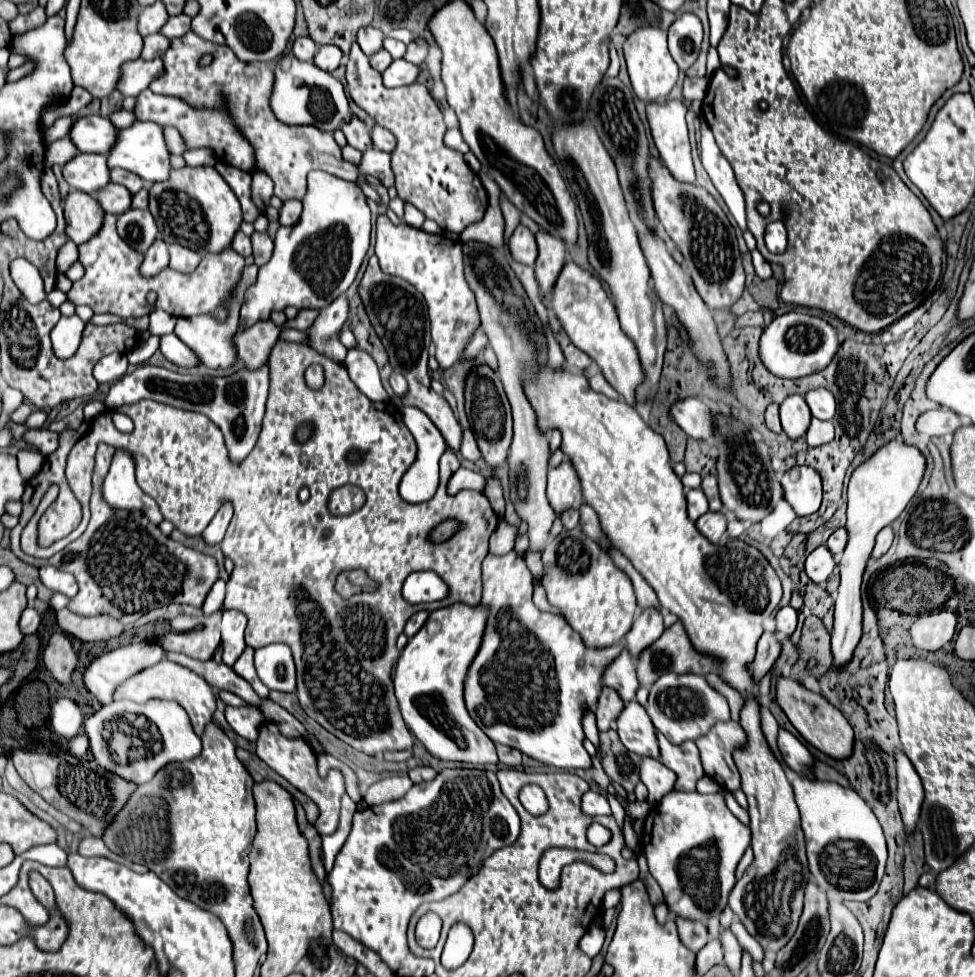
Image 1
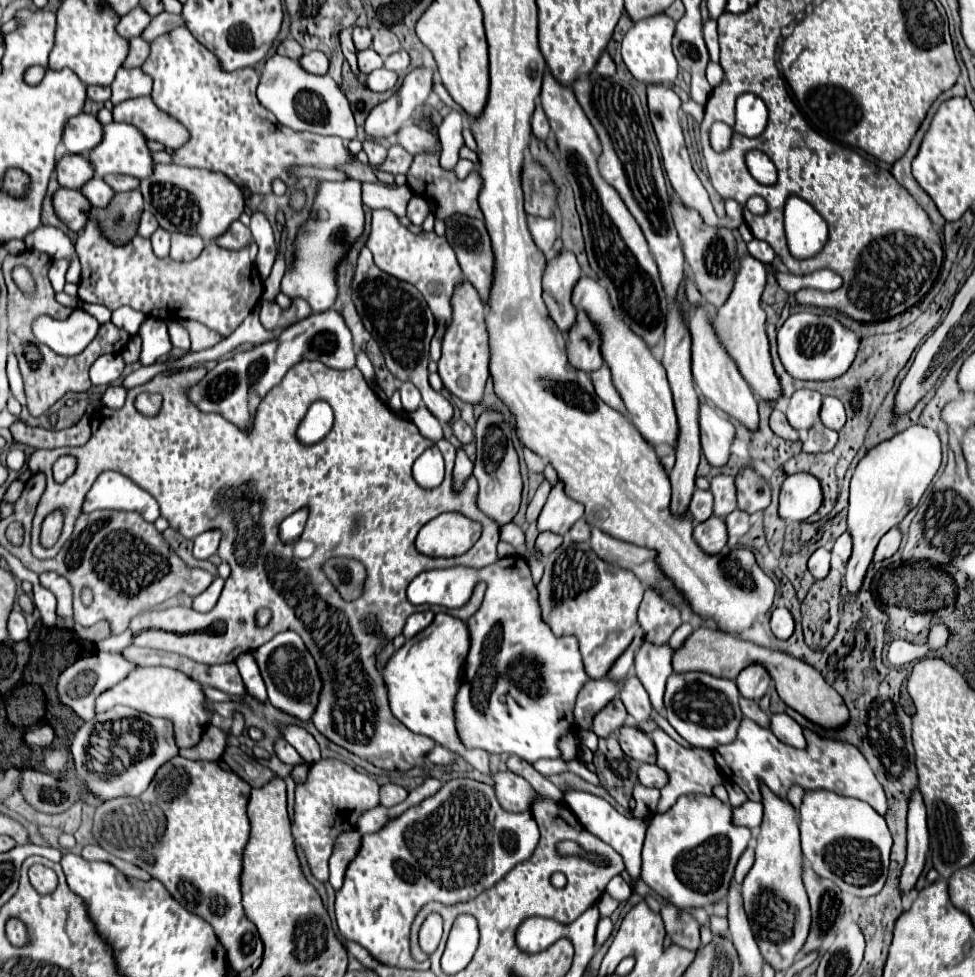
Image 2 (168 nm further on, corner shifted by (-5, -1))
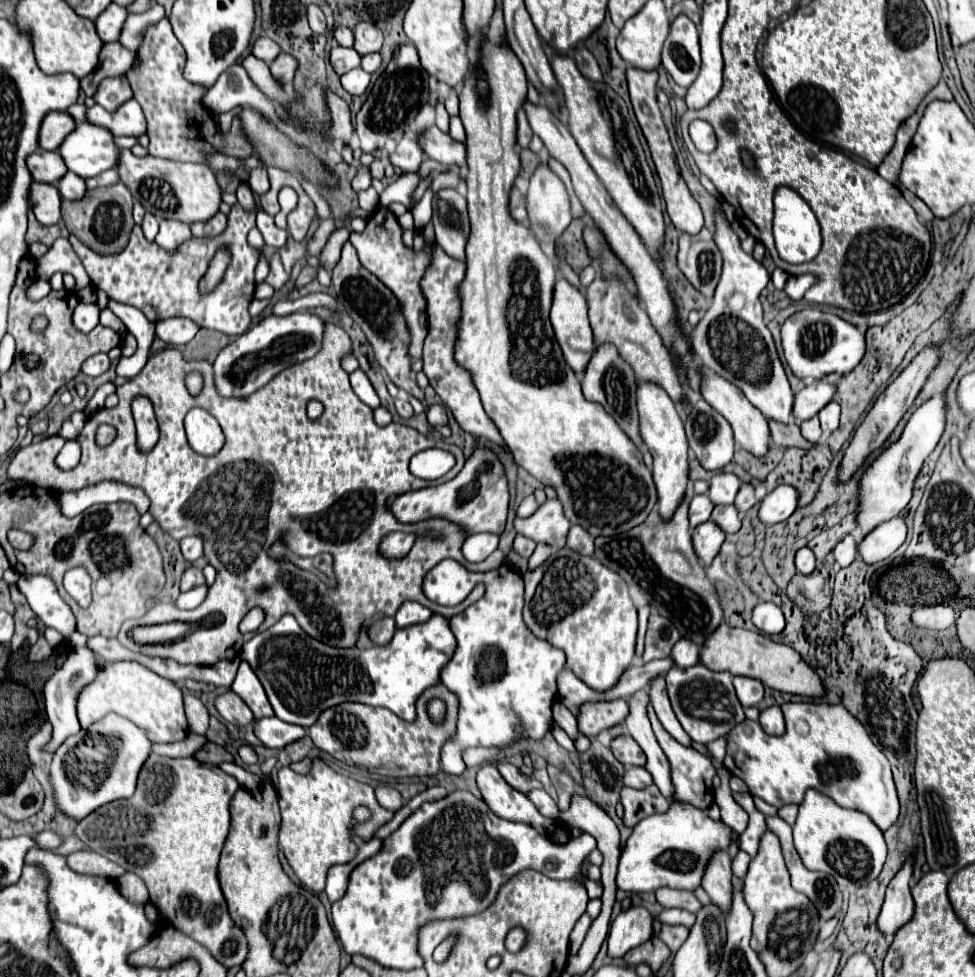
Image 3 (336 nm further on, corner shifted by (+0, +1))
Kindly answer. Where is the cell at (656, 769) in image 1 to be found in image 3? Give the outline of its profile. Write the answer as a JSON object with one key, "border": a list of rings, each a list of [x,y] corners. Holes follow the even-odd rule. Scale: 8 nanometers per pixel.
{"border":[[[640,766],[626,768],[626,772],[624,772],[624,786],[640,790],[640,788],[646,788],[650,784],[652,784],[652,778],[650,778],[646,768],[640,768]]]}

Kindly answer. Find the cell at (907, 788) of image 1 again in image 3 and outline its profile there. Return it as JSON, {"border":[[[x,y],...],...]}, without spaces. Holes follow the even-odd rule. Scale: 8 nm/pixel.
{"border":[[[904,864],[902,870],[888,884],[886,900],[884,900],[884,906],[876,920],[878,930],[888,938],[888,942],[914,914],[914,902],[912,902],[912,894],[910,894],[910,878],[912,878],[912,864]]]}

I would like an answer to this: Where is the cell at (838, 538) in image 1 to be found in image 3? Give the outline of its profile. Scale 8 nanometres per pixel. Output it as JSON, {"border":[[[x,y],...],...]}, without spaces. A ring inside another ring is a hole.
{"border":[[[844,536],[834,548],[834,558],[842,568],[850,566],[852,560],[856,558],[856,540],[852,536]]]}

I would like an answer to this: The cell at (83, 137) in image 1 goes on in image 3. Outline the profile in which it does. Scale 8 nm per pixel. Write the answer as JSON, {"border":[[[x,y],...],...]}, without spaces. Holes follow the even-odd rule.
{"border":[[[48,112],[46,120],[42,120],[42,128],[38,134],[38,146],[42,150],[56,150],[72,130],[74,130],[74,120],[70,114]]]}

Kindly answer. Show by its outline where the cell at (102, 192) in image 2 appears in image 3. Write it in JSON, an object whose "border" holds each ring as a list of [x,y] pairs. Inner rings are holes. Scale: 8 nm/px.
{"border":[[[66,172],[66,176],[56,182],[56,188],[62,200],[80,200],[86,194],[84,180],[80,176],[74,176],[74,172]]]}

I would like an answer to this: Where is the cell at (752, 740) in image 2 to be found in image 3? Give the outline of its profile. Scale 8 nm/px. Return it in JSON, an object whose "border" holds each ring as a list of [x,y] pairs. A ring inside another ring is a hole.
{"border":[[[792,702],[792,718],[786,718],[786,732],[782,736],[768,736],[752,720],[740,722],[728,734],[724,766],[748,784],[752,796],[760,796],[776,808],[800,804],[804,792],[814,788],[842,808],[864,812],[882,832],[900,814],[886,754],[876,748],[862,722],[850,716],[844,704]]]}

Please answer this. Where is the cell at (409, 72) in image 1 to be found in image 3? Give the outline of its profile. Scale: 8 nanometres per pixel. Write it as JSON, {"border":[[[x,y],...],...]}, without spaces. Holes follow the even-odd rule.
{"border":[[[354,68],[354,70],[350,70],[350,72],[340,76],[340,84],[342,84],[342,88],[348,94],[360,96],[368,88],[368,84],[370,84],[370,74],[364,72],[362,68]]]}

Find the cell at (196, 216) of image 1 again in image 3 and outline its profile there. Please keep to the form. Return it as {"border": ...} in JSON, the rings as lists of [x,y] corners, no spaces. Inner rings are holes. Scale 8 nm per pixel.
{"border":[[[128,148],[118,150],[118,176],[120,182],[132,192],[134,200],[138,200],[146,212],[154,214],[158,220],[174,218],[186,224],[206,222],[210,220],[220,206],[220,186],[206,164],[190,164],[190,162],[174,162],[162,160],[154,156],[138,158]]]}

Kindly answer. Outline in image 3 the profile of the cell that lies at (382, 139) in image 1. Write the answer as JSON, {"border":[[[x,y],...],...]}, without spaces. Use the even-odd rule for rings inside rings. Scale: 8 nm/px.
{"border":[[[432,126],[430,130],[426,130],[422,134],[420,144],[422,144],[428,158],[434,158],[434,160],[448,164],[448,166],[456,164],[462,168],[462,172],[466,170],[466,146],[464,146],[464,142],[452,140],[448,134],[438,130],[436,126]]]}

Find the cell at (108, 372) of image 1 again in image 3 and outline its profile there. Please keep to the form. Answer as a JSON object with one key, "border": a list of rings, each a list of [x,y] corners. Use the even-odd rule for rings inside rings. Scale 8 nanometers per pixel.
{"border":[[[94,354],[82,364],[82,372],[88,376],[100,376],[110,368],[110,358],[108,354]]]}

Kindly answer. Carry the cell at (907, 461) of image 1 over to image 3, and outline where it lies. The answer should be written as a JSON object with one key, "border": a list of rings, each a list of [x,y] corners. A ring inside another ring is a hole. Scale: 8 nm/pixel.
{"border":[[[936,394],[916,408],[900,440],[894,442],[888,450],[884,450],[882,456],[878,456],[870,464],[870,468],[864,472],[860,480],[860,510],[858,510],[858,520],[856,520],[862,536],[866,536],[880,522],[886,522],[892,516],[898,516],[904,510],[904,506],[910,502],[918,470],[922,468],[926,456],[936,448],[944,432],[944,424],[946,424],[946,396]]]}

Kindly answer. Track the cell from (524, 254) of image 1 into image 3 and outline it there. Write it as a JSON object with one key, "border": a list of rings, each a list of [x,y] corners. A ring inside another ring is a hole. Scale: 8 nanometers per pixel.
{"border":[[[542,158],[542,162],[538,164],[538,168],[534,170],[532,178],[530,178],[530,188],[528,188],[528,220],[530,220],[530,228],[534,230],[536,238],[540,242],[554,242],[560,238],[560,234],[568,228],[568,224],[572,222],[572,214],[570,214],[570,196],[566,192],[564,182],[550,170],[546,158]]]}

